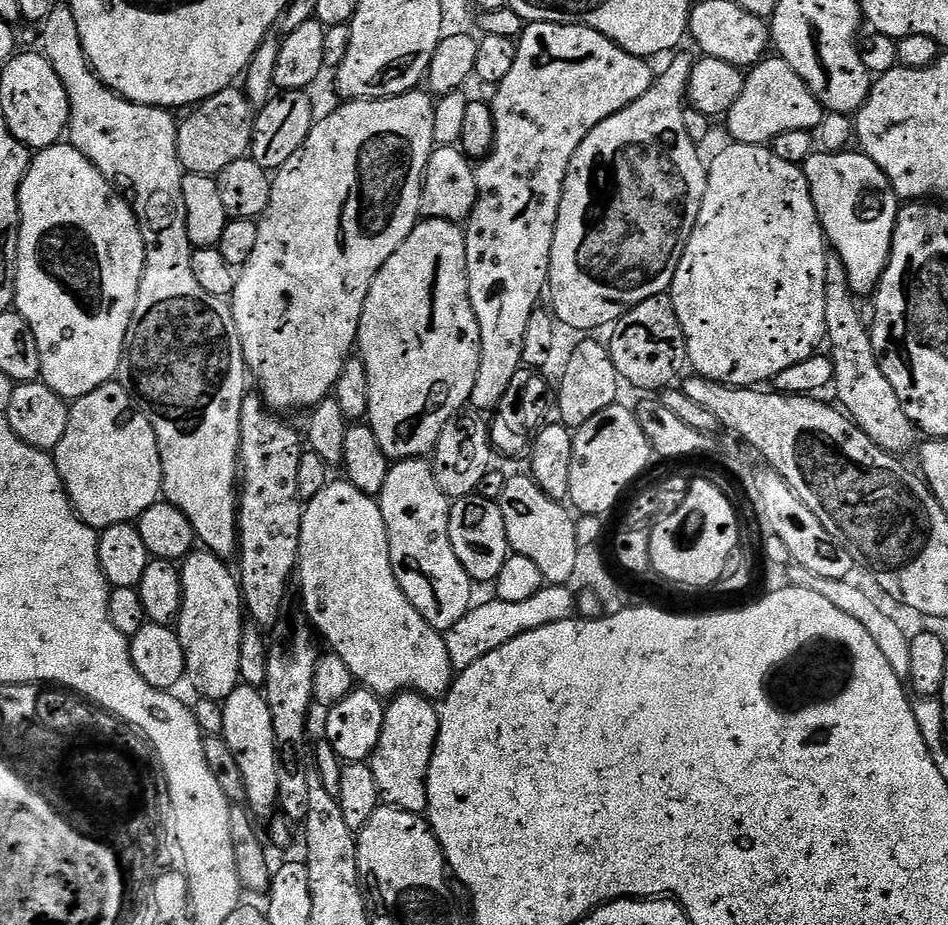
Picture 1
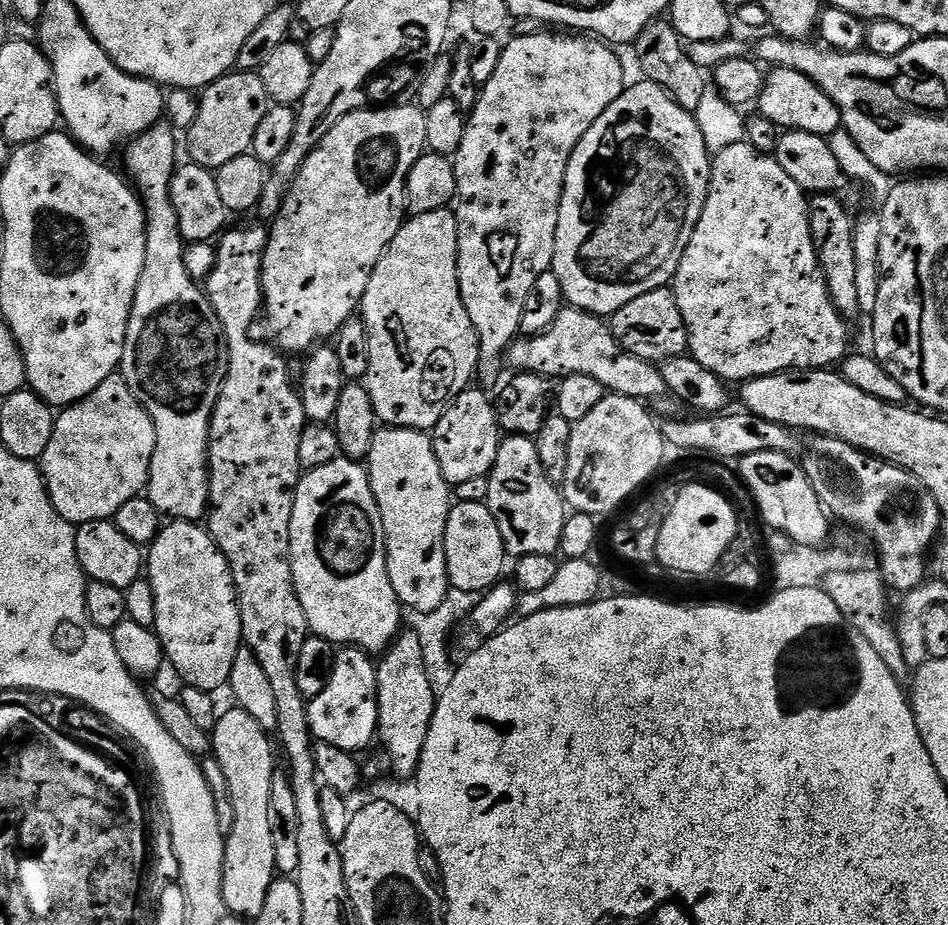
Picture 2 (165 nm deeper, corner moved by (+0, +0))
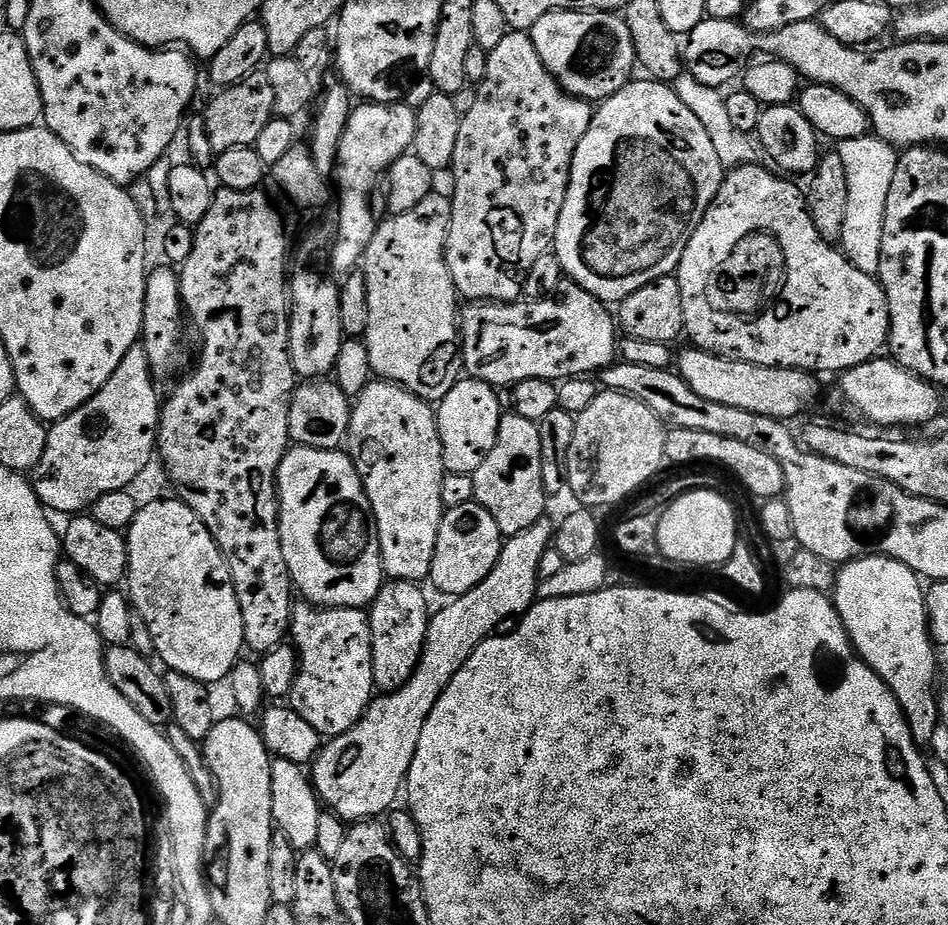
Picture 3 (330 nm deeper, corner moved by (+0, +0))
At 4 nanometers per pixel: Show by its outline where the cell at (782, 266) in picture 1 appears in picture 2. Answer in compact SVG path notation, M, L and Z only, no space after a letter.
M750 143L726 146L726 150L715 153L710 160L712 175L708 177L708 197L702 210L702 218L698 218L698 226L694 226L694 234L690 234L690 246L686 246L686 254L682 254L682 262L678 262L676 277L670 285L672 293L678 298L678 310L682 310L682 318L688 327L688 352L706 370L710 370L725 382L743 382L762 378L779 372L793 370L828 370L839 365L849 355L848 328L843 316L834 306L824 281L824 273L816 257L816 242L810 234L810 214L808 213L809 197L804 189L778 166L775 155L754 150Z

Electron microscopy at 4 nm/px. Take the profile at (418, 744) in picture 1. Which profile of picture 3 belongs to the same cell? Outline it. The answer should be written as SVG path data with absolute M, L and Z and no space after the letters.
M388 580L367 609L374 682L381 693L396 692L406 686L424 653L430 611L428 600L420 588L423 587L414 580Z

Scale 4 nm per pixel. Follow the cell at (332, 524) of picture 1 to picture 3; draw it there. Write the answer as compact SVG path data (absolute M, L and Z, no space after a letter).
M289 447L276 472L276 494L280 502L282 558L286 558L295 591L317 608L367 609L386 577L370 498L366 498L364 483L351 456L340 450Z

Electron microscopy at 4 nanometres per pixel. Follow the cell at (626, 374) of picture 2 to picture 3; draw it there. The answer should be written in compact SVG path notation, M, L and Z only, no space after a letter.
M565 283L559 292L545 296L543 300L525 299L510 304L472 302L467 307L465 312L463 309L459 313L463 371L471 379L491 384L497 390L526 382L526 378L559 382L574 376L591 377L617 363L618 324L613 313L612 316L608 313L611 312L609 305L577 284Z

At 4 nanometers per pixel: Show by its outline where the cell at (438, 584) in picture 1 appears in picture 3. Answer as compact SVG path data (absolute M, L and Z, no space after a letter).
M373 379L366 390L355 397L352 405L346 452L362 478L366 498L370 498L372 513L378 526L378 542L382 550L385 577L388 580L427 581L432 575L434 546L438 542L438 530L446 511L442 502L442 478L445 473L442 442L433 405L400 384Z

